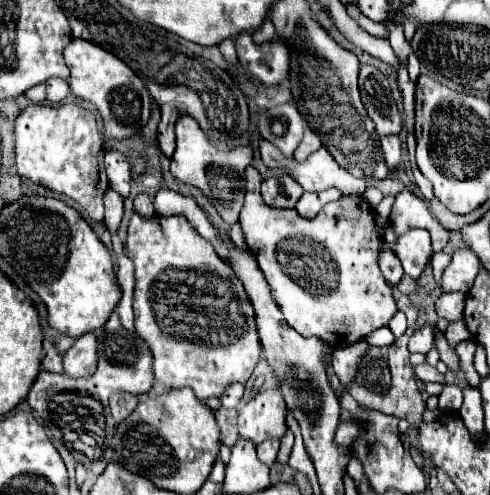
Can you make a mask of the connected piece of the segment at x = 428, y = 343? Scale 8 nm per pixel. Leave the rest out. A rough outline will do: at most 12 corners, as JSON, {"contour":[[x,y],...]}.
{"contour":[[430,326],[410,336],[408,350],[426,354],[434,346]]}

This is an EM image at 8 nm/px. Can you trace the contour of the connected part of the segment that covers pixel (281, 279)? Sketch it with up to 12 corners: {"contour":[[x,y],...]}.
{"contour":[[246,170],[248,250],[288,324],[332,348],[388,326],[384,238],[362,196],[266,206]]}

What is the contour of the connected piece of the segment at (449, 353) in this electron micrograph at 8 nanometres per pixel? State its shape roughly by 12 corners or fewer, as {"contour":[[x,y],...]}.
{"contour":[[436,334],[440,360],[452,372],[460,372],[458,356],[444,334]]}

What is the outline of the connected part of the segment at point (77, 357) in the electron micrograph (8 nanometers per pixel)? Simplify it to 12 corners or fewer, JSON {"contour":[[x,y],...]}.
{"contour":[[80,336],[64,354],[64,374],[90,376],[98,364],[98,340]]}

